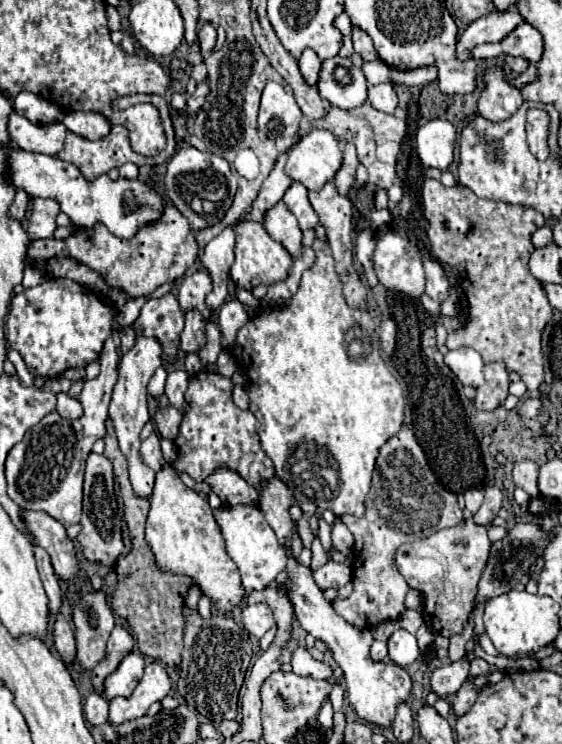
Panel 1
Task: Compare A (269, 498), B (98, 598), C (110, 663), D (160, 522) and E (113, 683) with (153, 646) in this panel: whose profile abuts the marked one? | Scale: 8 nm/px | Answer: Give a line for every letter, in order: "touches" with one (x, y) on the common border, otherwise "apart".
A: apart
B: touches (109, 604)
C: touches (132, 635)
D: touches (152, 551)
E: touches (141, 654)

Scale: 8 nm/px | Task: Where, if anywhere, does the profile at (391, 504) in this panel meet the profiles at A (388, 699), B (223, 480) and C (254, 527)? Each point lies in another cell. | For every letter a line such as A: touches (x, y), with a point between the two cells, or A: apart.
A: touches (341, 615)
B: apart
C: apart

